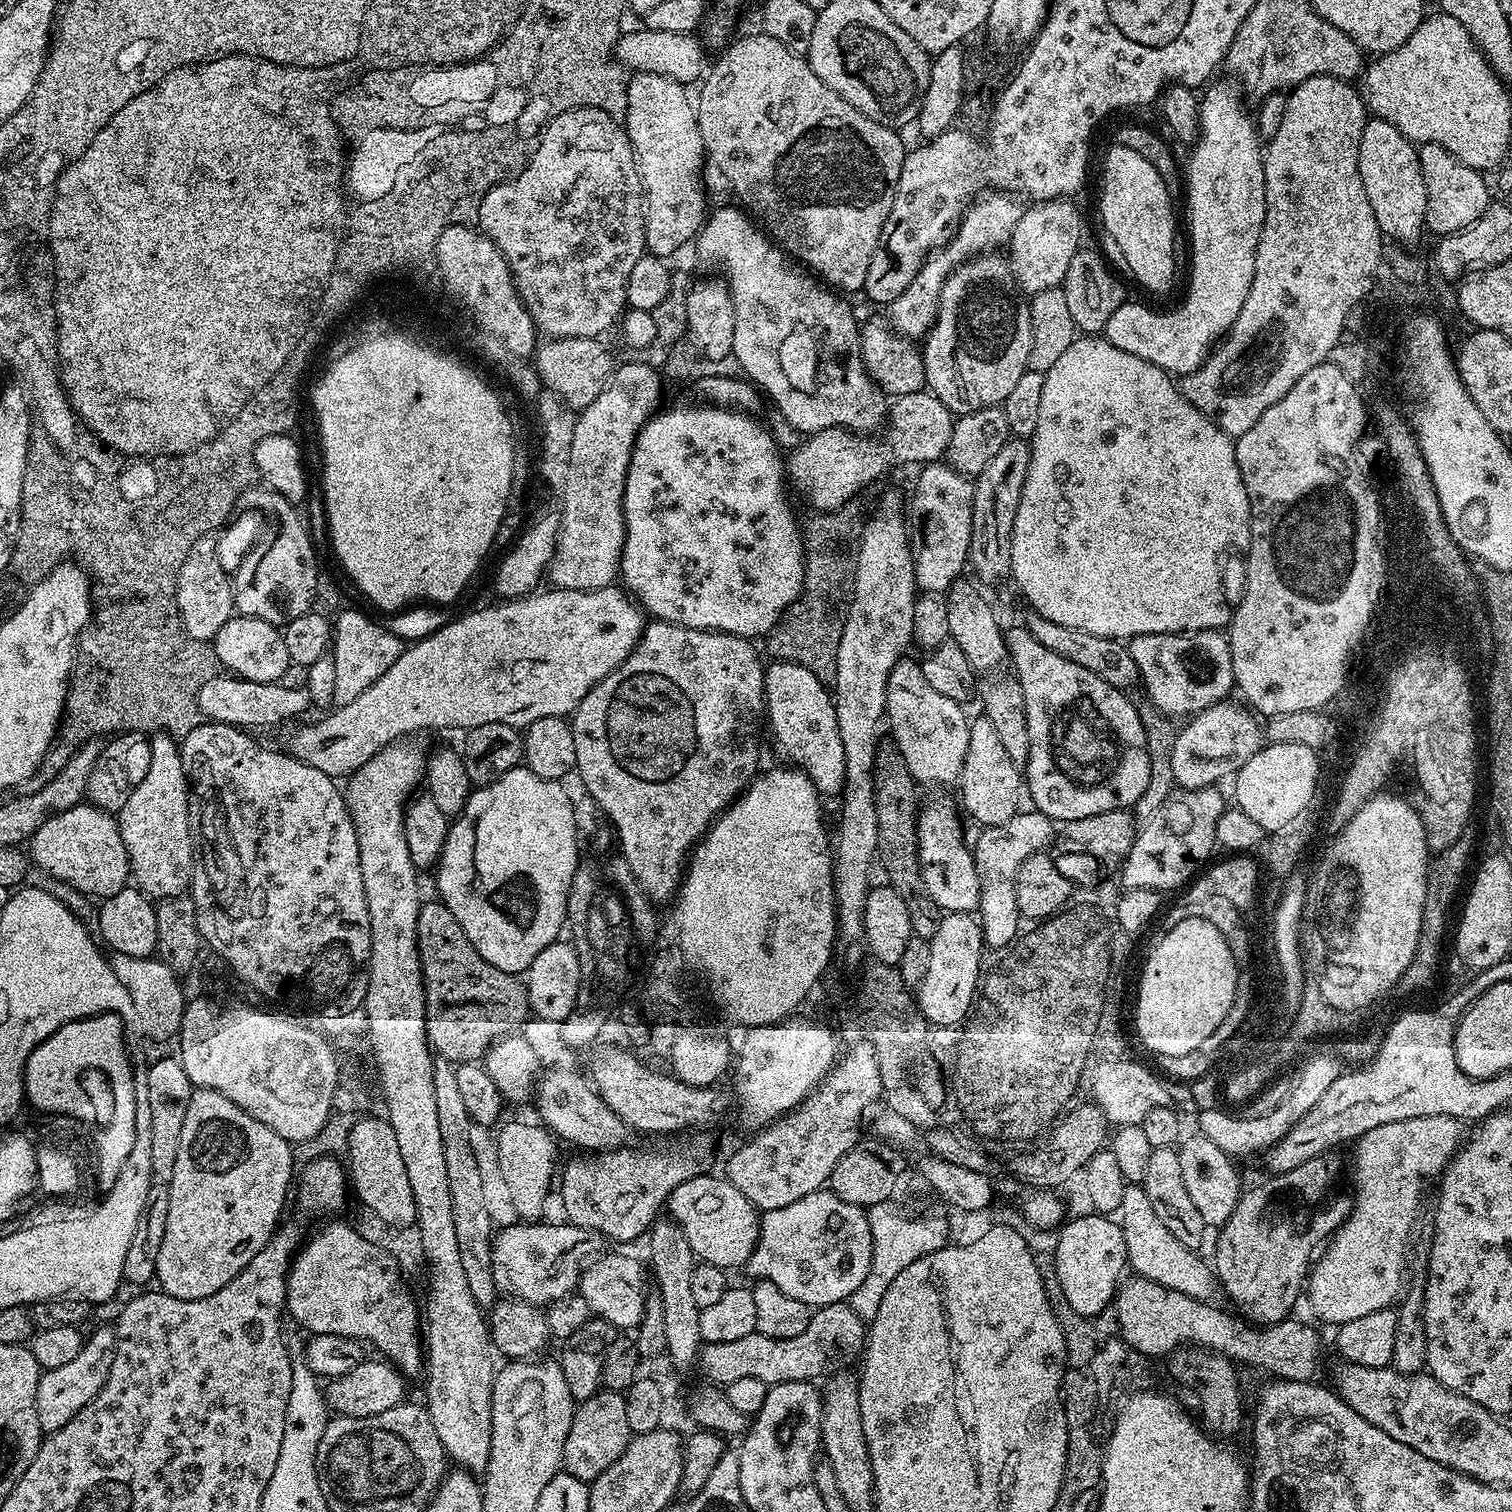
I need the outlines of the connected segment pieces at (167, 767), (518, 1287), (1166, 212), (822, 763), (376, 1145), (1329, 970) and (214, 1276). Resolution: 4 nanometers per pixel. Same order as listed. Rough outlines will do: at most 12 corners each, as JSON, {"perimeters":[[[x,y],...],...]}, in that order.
{"perimeters":[[[179,743],[118,813],[131,879],[153,901],[189,891],[190,785]],[[517,1222],[493,1235],[497,1289],[551,1306],[577,1291],[593,1233]],[[1113,143],[1100,220],[1148,292],[1176,276],[1174,198]],[[806,666],[764,674],[766,724],[825,797],[846,760],[833,693]],[[361,1115],[346,1172],[363,1207],[395,1230],[416,1207],[387,1119]],[[1400,794],[1339,829],[1300,950],[1334,1006],[1377,1003],[1414,956],[1430,849]],[[214,1090],[186,1106],[159,1287],[222,1290],[266,1246],[293,1145]]]}

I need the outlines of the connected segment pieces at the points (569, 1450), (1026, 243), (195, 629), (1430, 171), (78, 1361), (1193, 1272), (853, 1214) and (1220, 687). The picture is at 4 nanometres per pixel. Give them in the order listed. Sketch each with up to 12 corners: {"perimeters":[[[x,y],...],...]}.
{"perimeters":[[[623,1392],[575,1409],[563,1471],[596,1480],[634,1433]],[[1068,198],[1025,207],[1010,245],[1025,293],[1063,285],[1082,247]],[[199,542],[176,583],[190,638],[215,641],[234,615],[215,543]],[[1421,144],[1425,229],[1466,230],[1494,200],[1481,169]],[[116,1329],[87,1333],[38,1382],[41,1433],[62,1430],[102,1390]],[[1143,1185],[1117,1209],[1135,1275],[1213,1301],[1213,1267],[1163,1226]],[[831,1190],[761,1215],[746,1272],[818,1309],[851,1301],[867,1211]],[[1163,632],[1126,644],[1147,699],[1171,718],[1227,701],[1227,635]]]}

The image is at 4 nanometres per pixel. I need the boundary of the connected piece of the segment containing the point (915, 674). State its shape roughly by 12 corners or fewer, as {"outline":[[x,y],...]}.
{"outline":[[902,658],[886,724],[912,779],[960,779],[970,716]]}

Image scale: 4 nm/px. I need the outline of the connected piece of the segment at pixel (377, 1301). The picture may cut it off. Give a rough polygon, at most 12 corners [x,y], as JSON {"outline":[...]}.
{"outline":[[330,1222],[293,1257],[287,1315],[411,1378],[422,1320],[395,1257]]}

